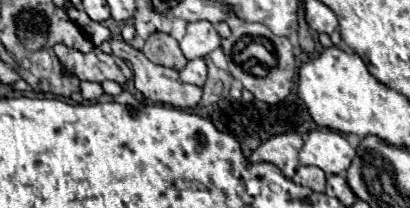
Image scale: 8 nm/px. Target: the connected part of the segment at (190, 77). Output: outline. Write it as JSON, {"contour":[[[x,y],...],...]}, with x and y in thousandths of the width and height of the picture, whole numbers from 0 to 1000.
{"contour":[[[468,284],[454,303],[454,322],[439,341],[439,380],[449,399],[468,399],[493,418],[502,389],[502,303],[498,284]]]}

